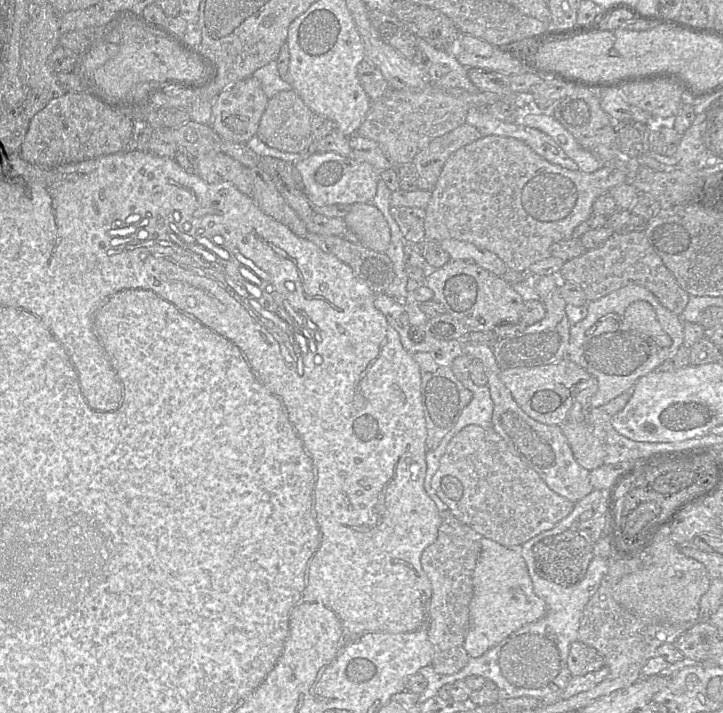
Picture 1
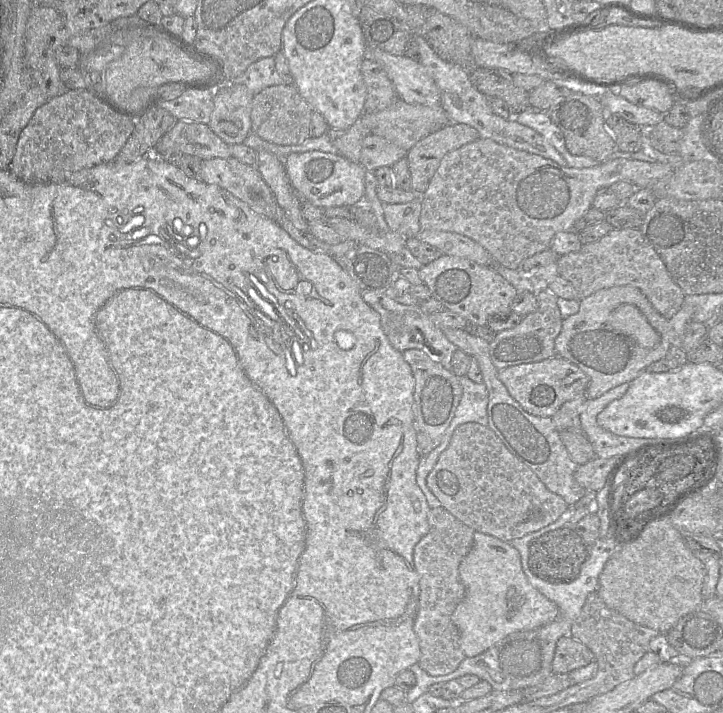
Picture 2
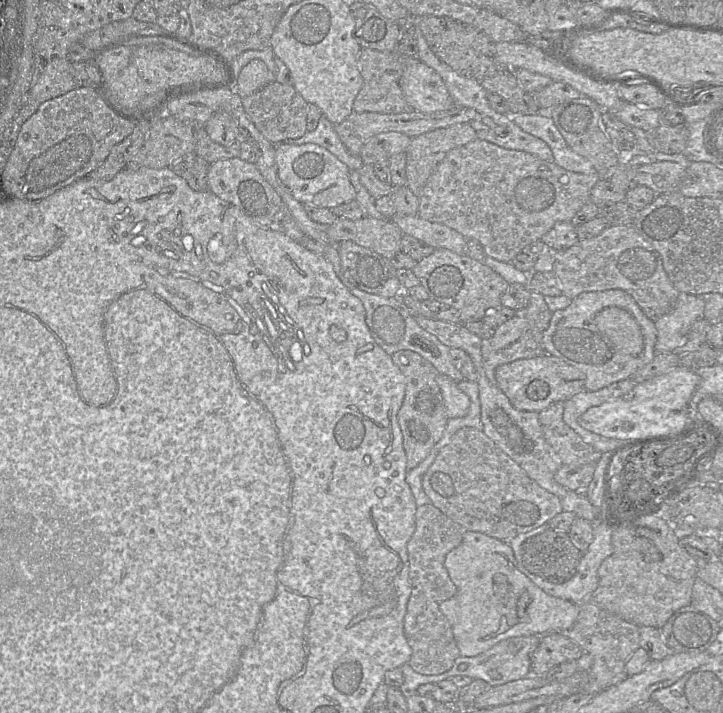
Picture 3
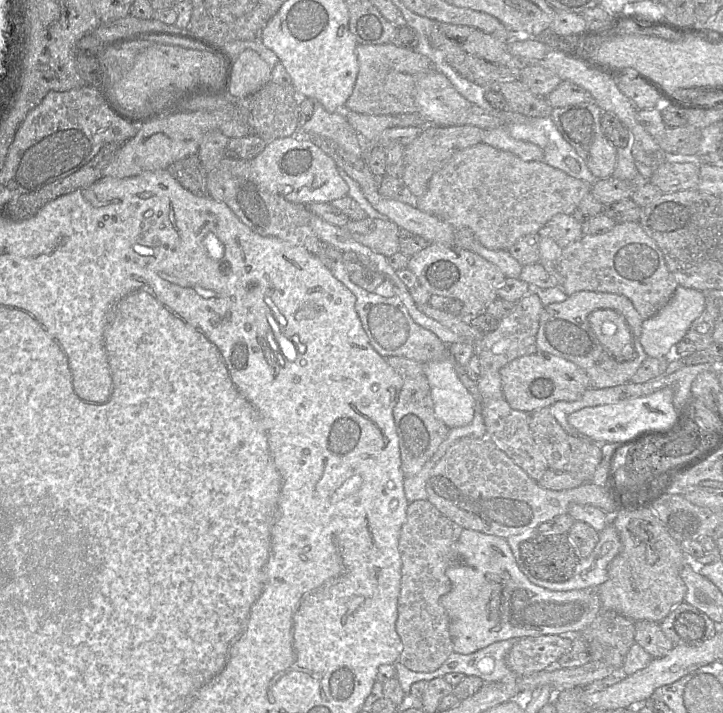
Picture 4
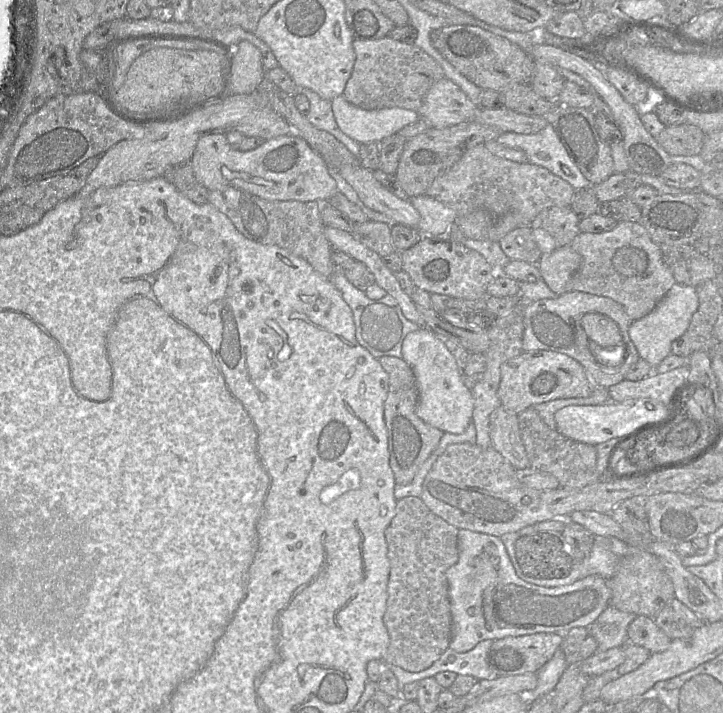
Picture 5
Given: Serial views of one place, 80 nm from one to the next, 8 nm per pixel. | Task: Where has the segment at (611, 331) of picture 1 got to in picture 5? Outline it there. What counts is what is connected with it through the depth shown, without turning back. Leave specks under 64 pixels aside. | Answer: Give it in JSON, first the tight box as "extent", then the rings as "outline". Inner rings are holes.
{"extent":[523,291,640,388],"outline":[[[566,291],[553,299],[526,301],[523,322],[523,352],[548,350],[566,354],[588,368],[586,372],[597,387],[609,388],[625,380],[631,366],[640,359],[628,333],[629,326],[633,321],[619,303],[608,297],[579,291]],[[587,313],[603,314],[617,324],[622,336],[622,344],[625,347],[625,357],[617,365],[607,364],[608,360],[600,354],[600,347],[588,338],[581,325],[581,319]]]}

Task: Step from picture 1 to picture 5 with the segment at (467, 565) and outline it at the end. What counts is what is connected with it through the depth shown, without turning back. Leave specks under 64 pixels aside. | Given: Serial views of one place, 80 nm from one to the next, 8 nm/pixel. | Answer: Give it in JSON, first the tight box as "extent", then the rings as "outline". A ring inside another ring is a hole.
{"extent":[382,496,458,672],"outline":[[[408,496],[397,500],[395,516],[385,531],[387,556],[390,564],[388,598],[383,622],[390,642],[382,661],[409,672],[429,668],[449,648],[451,612],[446,571],[458,560],[458,528],[434,514],[420,497]]]}

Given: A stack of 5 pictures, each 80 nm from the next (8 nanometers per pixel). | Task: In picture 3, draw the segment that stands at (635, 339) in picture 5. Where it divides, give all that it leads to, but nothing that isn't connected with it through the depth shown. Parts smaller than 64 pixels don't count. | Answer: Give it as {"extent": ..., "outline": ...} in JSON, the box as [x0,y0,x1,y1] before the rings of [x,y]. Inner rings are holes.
{"extent":[655,292,704,352],"outline":[[[680,292],[674,307],[655,321],[655,352],[674,352],[680,348],[691,326],[704,318],[704,308],[702,297]]]}

